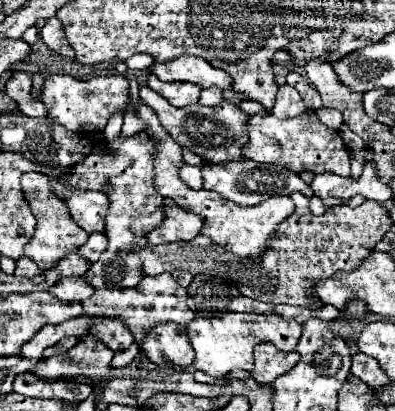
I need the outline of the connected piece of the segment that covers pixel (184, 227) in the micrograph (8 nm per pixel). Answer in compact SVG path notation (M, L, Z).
M166 199L166 219L160 227L148 233L150 245L172 243L172 241L192 241L200 233L200 215L192 215L178 207L172 199Z

